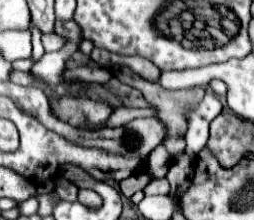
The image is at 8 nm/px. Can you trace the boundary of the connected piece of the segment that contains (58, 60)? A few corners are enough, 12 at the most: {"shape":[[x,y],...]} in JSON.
{"shape":[[65,41],[63,49],[45,53],[33,73],[49,85],[61,83],[65,61],[77,45]]}

